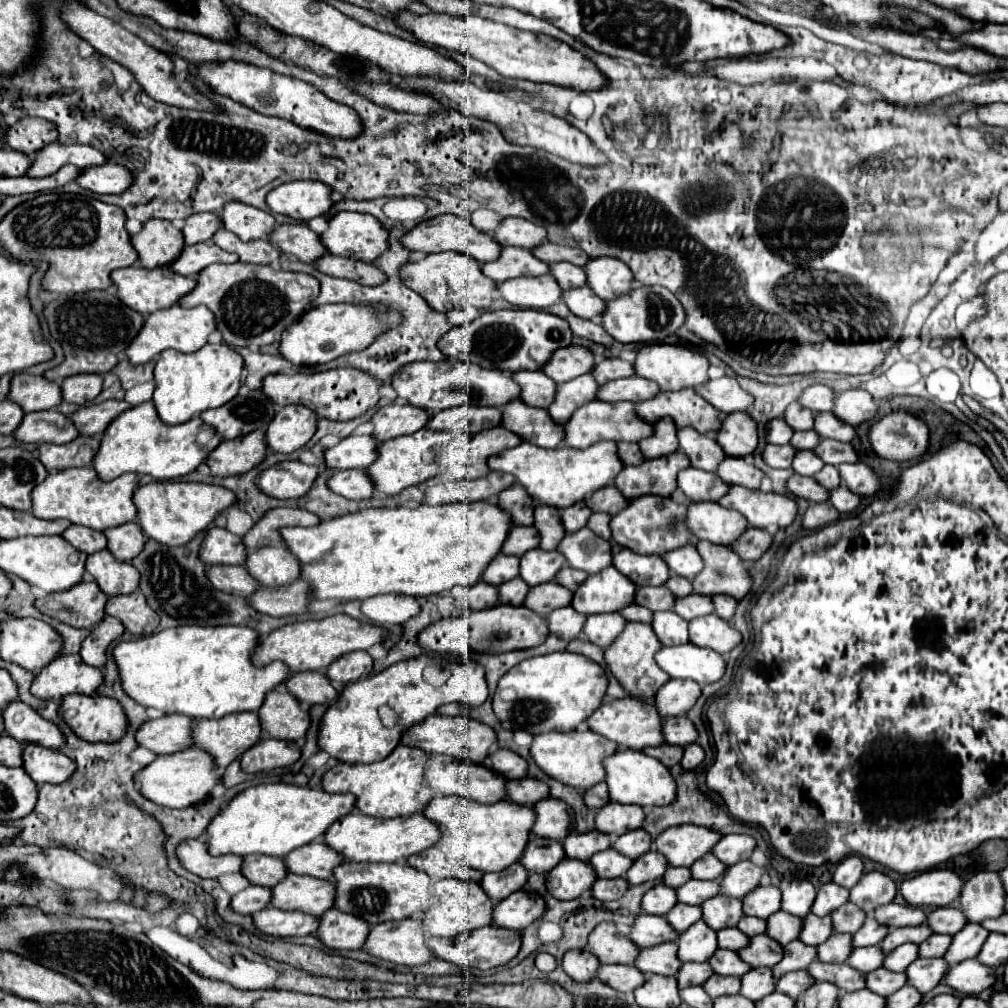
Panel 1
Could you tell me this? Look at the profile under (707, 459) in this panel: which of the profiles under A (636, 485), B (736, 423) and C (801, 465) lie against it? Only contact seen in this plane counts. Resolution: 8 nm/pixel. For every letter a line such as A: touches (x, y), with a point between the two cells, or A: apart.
A: touches (686, 455)
B: touches (718, 444)
C: apart

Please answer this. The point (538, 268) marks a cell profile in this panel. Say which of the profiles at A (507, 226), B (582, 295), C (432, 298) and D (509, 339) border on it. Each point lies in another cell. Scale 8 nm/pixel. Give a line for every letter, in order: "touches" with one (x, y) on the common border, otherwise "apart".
A: touches (516, 246)
B: apart
C: touches (485, 274)
D: apart

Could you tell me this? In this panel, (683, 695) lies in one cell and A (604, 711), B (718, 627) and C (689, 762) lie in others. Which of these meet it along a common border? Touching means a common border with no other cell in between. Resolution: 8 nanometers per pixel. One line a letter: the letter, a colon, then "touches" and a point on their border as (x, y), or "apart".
A: touches (657, 710)
B: apart
C: apart

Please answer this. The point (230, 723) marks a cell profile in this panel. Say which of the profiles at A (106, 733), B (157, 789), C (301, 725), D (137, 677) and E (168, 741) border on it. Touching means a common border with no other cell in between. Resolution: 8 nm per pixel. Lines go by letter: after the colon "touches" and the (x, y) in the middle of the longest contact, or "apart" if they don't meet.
A: apart
B: touches (211, 756)
C: touches (260, 724)
D: touches (226, 715)
E: touches (190, 733)

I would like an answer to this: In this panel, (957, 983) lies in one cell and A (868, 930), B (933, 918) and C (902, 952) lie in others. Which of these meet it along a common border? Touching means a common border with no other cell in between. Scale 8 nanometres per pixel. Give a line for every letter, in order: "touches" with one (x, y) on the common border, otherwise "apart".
A: apart
B: apart
C: apart

